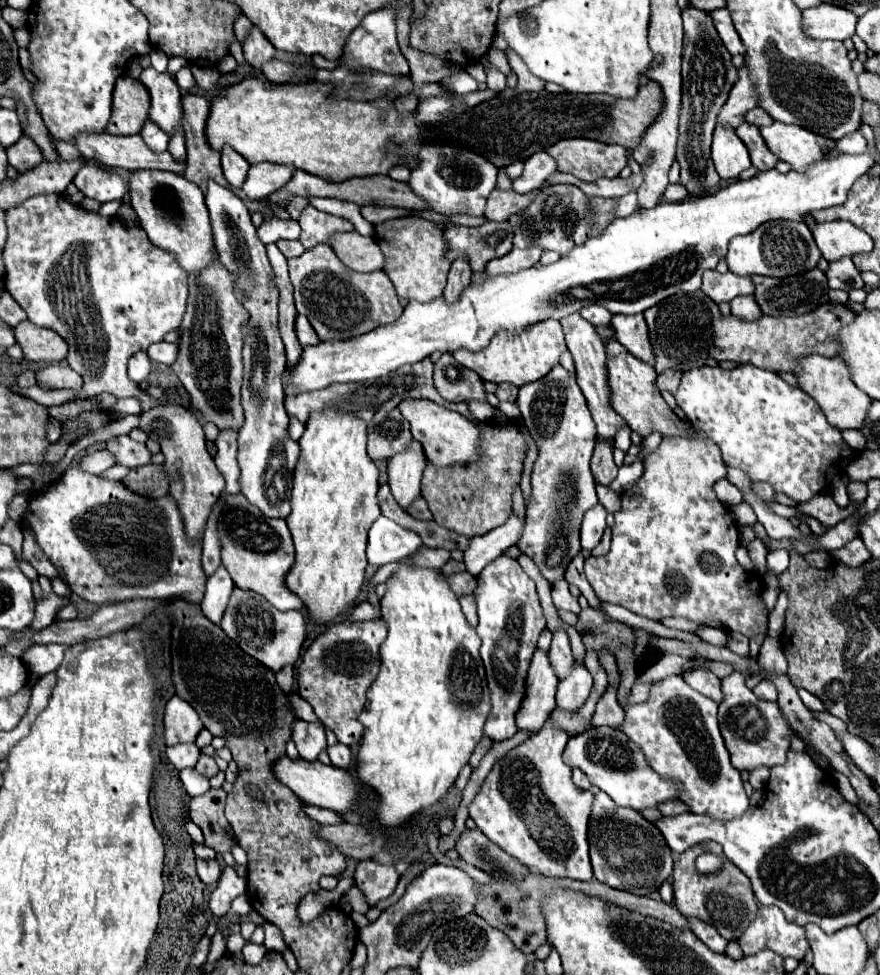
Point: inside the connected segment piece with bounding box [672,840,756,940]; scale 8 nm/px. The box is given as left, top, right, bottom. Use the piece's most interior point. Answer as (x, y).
(725, 901)

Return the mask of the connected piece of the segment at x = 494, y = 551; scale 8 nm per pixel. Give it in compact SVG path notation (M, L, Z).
M512 512L512 516L496 530L488 532L484 536L472 538L472 546L468 546L468 550L464 552L466 570L470 574L478 576L486 564L490 564L492 560L502 556L508 548L516 546L516 542L520 540L524 522L526 520L522 516Z

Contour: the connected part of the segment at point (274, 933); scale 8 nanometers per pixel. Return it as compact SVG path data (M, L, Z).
M264 922L264 924L262 924L262 928L264 928L264 934L266 934L264 946L266 946L268 950L276 950L276 952L286 950L286 942L282 940L282 934L280 934L280 930L278 930L274 924Z

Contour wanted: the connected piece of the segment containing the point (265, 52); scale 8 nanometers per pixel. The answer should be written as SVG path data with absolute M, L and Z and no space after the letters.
M252 26L252 30L248 32L246 40L242 42L242 48L246 62L252 64L254 68L260 68L264 62L272 60L276 52L276 48L268 42L268 38L260 30L256 30L256 26Z

